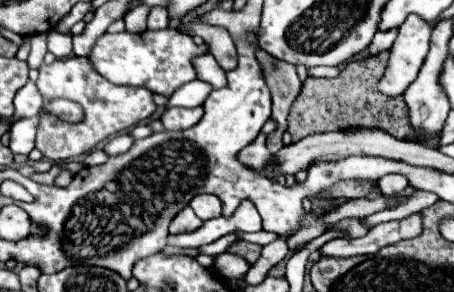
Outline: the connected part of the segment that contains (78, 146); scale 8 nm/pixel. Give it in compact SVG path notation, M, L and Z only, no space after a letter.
M62 58L48 66L40 66L38 76L38 88L44 96L44 100L54 98L70 98L78 102L84 108L84 122L80 124L68 124L58 120L52 114L44 114L40 120L38 136L36 136L36 148L48 158L50 162L68 162L76 156L88 154L94 146L104 142L106 138L130 130L138 122L150 118L156 110L156 104L152 100L152 92L146 88L134 88L134 86L118 86L102 78L98 72L92 70L88 58Z

